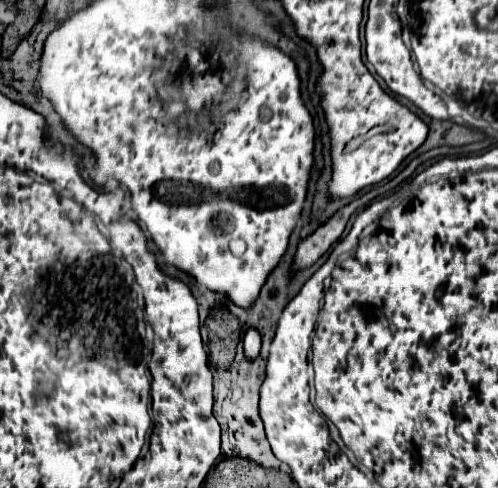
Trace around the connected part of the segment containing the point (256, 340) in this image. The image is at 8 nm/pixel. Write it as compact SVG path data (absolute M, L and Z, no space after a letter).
M249 329L245 333L243 343L245 343L245 357L247 359L255 359L259 355L259 351L261 351L261 335L259 335L259 331L257 329Z

